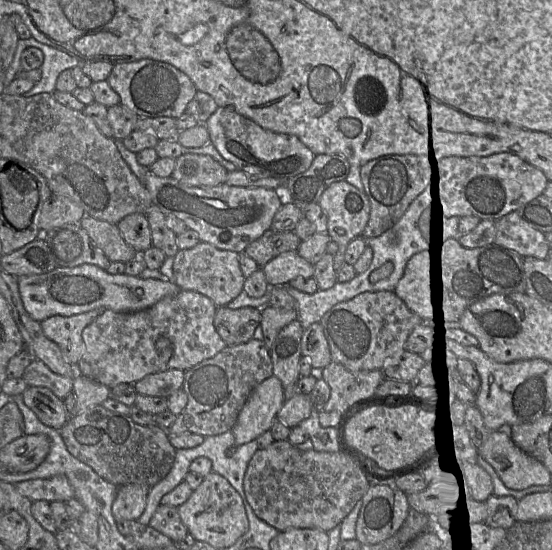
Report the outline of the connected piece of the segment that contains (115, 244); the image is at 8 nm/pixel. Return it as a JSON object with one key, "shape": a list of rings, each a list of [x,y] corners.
{"shape":[[[84,216],[79,225],[111,262],[127,263],[140,257],[140,253],[124,240],[116,224]]]}

